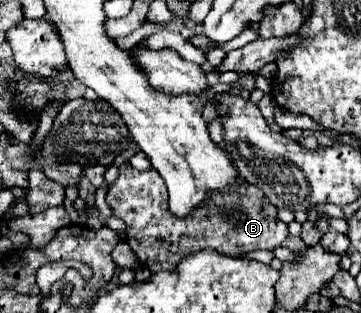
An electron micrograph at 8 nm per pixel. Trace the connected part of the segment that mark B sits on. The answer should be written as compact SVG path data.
M124 163L124 165L120 165L120 175L118 175L116 183L110 185L110 189L108 189L106 201L114 209L114 215L120 217L128 225L128 245L136 253L138 261L142 265L146 265L152 273L158 273L164 269L172 271L186 255L202 251L202 249L214 249L228 257L240 257L242 253L248 253L254 249L270 249L272 251L274 247L282 245L284 239L288 237L288 227L276 219L274 205L270 205L270 201L264 197L264 193L260 193L260 189L256 189L254 185L248 185L248 183L240 183L240 189L228 189L228 193L218 193L218 195L210 193L208 201L206 201L208 205L204 203L200 209L194 209L188 217L178 219L178 217L172 217L172 213L168 209L168 191L166 191L162 177L158 175L158 171L156 169L138 171L130 163Z

